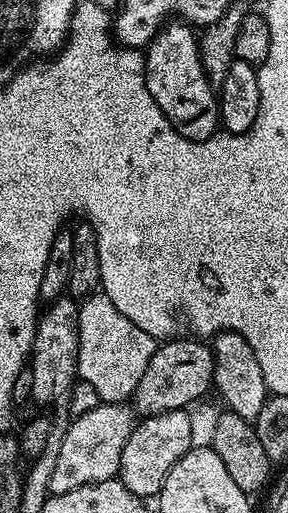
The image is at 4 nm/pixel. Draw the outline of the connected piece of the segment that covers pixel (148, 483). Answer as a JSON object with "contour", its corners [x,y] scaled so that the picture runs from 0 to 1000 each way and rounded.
{"contour":[[[583,801],[563,809],[521,809],[493,815],[465,830],[462,842],[441,852],[441,867],[427,867],[420,916],[413,932],[458,965],[507,969],[503,965],[556,967],[559,949],[573,943],[580,922],[653,883],[677,867],[670,856],[670,825],[656,819],[656,801]]]}

